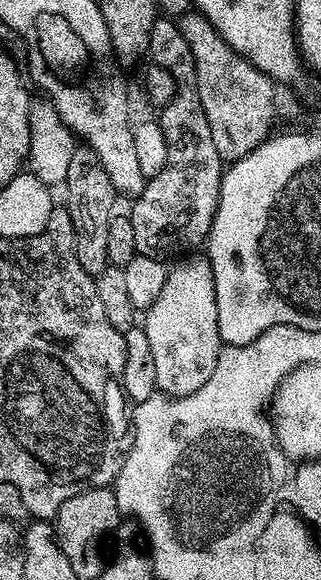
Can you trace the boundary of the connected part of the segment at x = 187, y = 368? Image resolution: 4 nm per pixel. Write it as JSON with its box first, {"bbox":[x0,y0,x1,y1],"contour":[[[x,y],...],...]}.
{"bbox":[144,258,223,395],"contour":[[[209,258],[178,261],[166,272],[164,289],[160,289],[160,297],[152,301],[150,307],[145,308],[146,323],[144,330],[148,343],[152,345],[152,361],[156,361],[156,381],[158,391],[162,393],[177,393],[189,395],[191,391],[200,389],[208,377],[216,369],[216,361],[223,349],[223,341],[218,328],[218,314],[216,313],[216,289],[214,288],[214,274],[210,268]]]}

